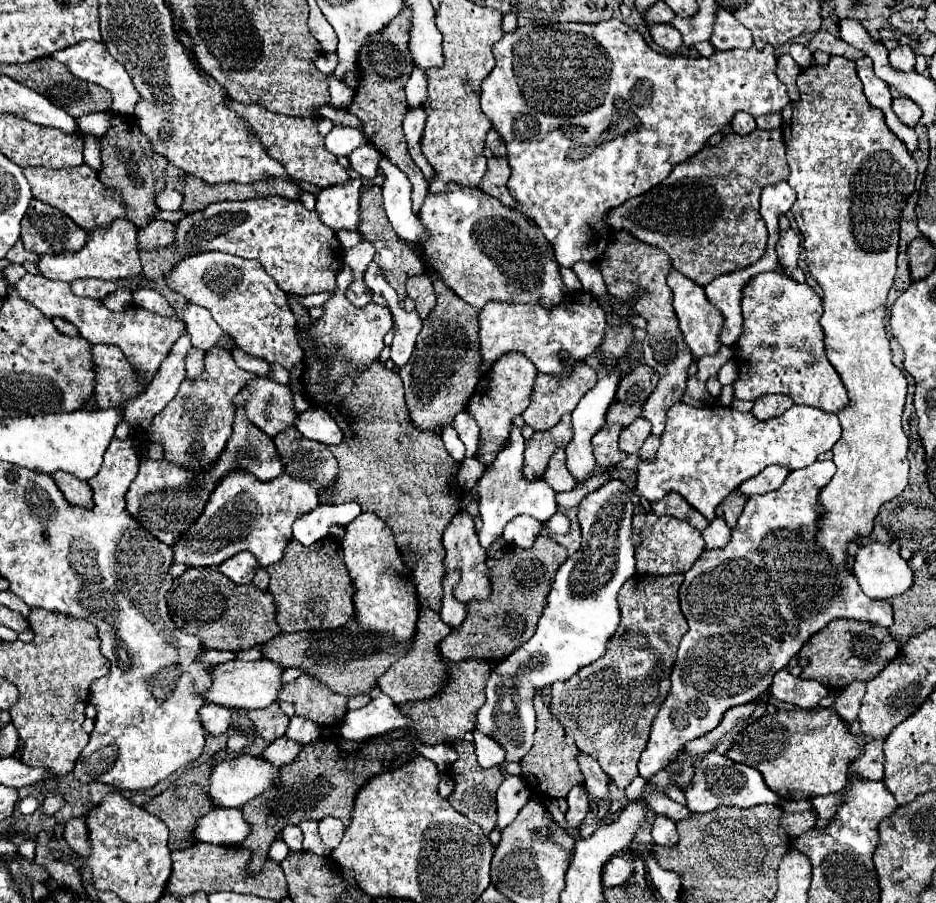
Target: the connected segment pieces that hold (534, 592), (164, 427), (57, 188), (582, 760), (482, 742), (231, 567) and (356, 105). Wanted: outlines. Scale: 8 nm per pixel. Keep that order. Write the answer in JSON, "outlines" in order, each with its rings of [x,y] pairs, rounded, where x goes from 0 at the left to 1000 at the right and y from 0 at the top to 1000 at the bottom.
{"outlines":[[[[576,594],[569,607],[544,607],[535,620],[520,620],[525,631],[525,651],[527,658],[518,667],[501,667],[499,684],[493,695],[484,698],[475,711],[471,711],[471,724],[490,733],[501,726],[518,729],[518,731],[537,731],[559,711],[563,711],[574,693],[574,687],[584,669],[587,651],[595,629],[606,620],[606,609],[584,594]]],[[[225,385],[219,390],[219,408],[208,421],[198,419],[189,439],[163,463],[159,472],[159,487],[168,489],[176,498],[176,509],[189,516],[198,516],[202,523],[223,520],[240,498],[245,483],[249,478],[251,465],[251,436],[268,421],[275,419],[268,412],[253,408],[247,390]]],[[[93,182],[78,184],[78,186],[27,186],[27,197],[33,204],[35,219],[54,226],[57,230],[69,235],[78,246],[82,246],[89,255],[97,257],[101,252],[116,252],[121,244],[134,241],[134,228],[125,213],[112,208],[112,204],[106,199],[104,190],[97,188]]],[[[619,833],[616,846],[619,846],[621,857],[625,862],[625,873],[627,873],[629,882],[636,886],[651,886],[651,875],[649,875],[651,859],[642,853],[640,844],[625,833]]],[[[505,811],[507,819],[507,833],[510,833],[510,844],[516,850],[525,850],[525,848],[533,848],[540,842],[540,831],[535,828],[535,824],[527,822],[525,815],[516,815],[516,811]]],[[[255,611],[249,620],[240,620],[240,625],[234,625],[232,629],[251,647],[268,647],[275,629],[279,627],[275,627],[275,620],[270,620],[266,611]]],[[[431,9],[431,13],[420,20],[407,35],[396,40],[392,49],[386,53],[384,60],[384,95],[381,104],[377,109],[377,115],[373,117],[373,124],[379,126],[388,135],[388,148],[392,155],[413,175],[418,177],[441,204],[439,221],[441,221],[441,235],[446,237],[450,233],[450,226],[456,217],[458,202],[452,197],[450,188],[437,173],[435,155],[431,148],[431,131],[437,124],[435,111],[433,111],[433,91],[439,84],[441,66],[437,62],[437,27],[439,27],[439,13],[437,9]]]]}

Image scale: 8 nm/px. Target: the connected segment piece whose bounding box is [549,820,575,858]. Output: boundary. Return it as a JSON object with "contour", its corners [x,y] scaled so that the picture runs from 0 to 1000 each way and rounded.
{"contour":[[[591,908],[589,919],[587,919],[587,926],[591,926],[591,930],[595,930],[595,932],[597,932],[606,944],[608,944],[608,950],[610,950],[612,939],[614,939],[614,930],[608,926],[608,921],[606,921],[604,917],[599,917],[599,915],[597,915],[597,910],[593,910],[593,908]]]}

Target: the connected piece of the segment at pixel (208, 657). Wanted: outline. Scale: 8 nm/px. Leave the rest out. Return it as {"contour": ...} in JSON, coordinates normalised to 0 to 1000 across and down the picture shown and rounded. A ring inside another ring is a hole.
{"contour":[[[217,720],[217,722],[213,724],[213,731],[215,731],[217,735],[225,735],[225,738],[232,738],[232,735],[236,735],[236,733],[243,733],[243,731],[247,731],[247,729],[251,729],[251,722]]]}

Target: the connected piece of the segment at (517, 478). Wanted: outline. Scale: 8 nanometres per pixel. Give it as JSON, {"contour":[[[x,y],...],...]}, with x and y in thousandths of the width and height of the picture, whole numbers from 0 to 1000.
{"contour":[[[548,470],[546,478],[544,478],[546,492],[527,509],[527,514],[522,514],[522,518],[518,518],[516,527],[510,534],[510,547],[512,547],[512,567],[514,567],[514,576],[516,576],[516,585],[512,589],[512,600],[514,605],[520,609],[529,598],[535,596],[537,591],[537,583],[554,571],[554,569],[563,569],[569,571],[572,576],[584,578],[584,571],[591,571],[595,567],[595,556],[593,556],[593,543],[582,534],[582,532],[574,532],[574,534],[565,534],[557,527],[557,518],[559,518],[559,498],[561,498],[561,485],[557,483],[557,476]]]}

